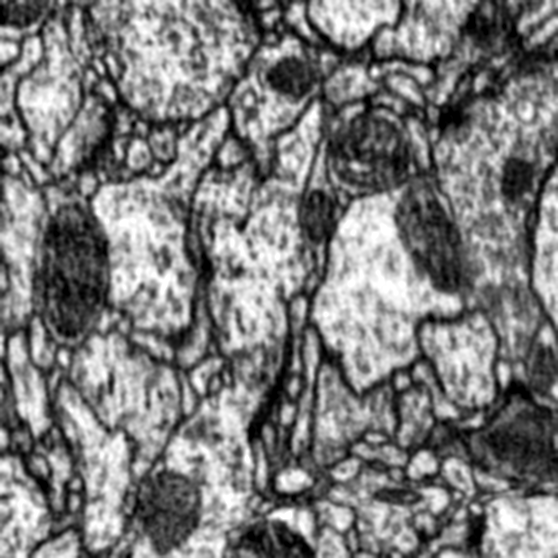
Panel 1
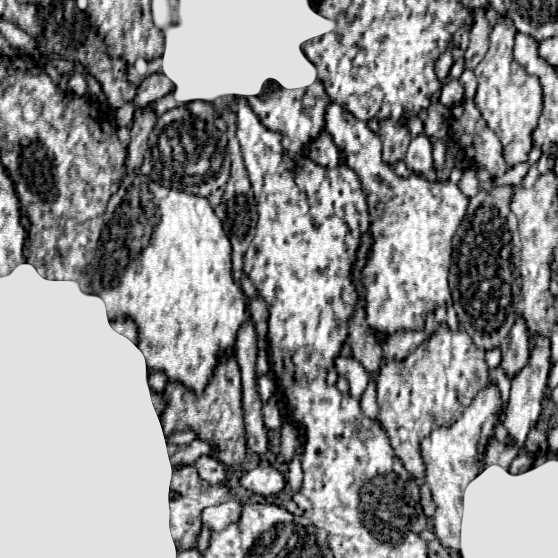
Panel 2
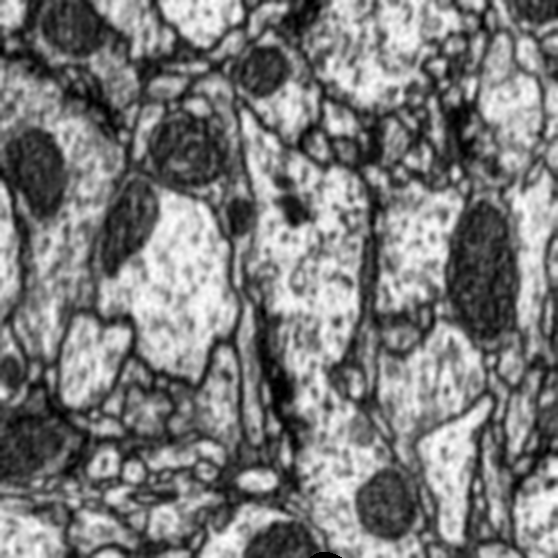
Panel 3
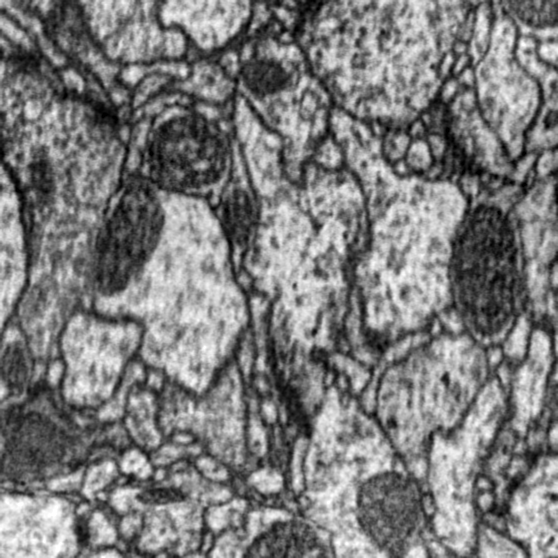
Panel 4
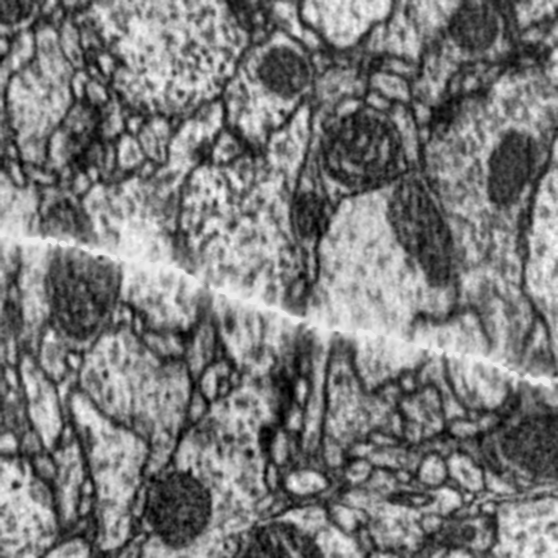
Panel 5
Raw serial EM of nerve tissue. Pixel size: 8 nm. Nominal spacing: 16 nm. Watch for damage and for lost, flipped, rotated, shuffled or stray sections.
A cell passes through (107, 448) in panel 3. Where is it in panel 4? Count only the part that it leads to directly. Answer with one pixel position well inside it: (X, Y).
(99, 474)

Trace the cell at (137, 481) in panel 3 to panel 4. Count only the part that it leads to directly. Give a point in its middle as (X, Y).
(133, 465)

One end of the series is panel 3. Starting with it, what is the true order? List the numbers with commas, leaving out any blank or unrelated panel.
3, 5, 2, 1, 4

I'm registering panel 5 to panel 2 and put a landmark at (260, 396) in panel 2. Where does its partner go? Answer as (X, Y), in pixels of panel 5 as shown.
(306, 398)

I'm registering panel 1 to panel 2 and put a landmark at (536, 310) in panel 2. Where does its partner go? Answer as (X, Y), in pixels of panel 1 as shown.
(21, 310)

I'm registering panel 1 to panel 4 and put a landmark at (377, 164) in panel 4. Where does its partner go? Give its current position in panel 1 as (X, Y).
(180, 164)

